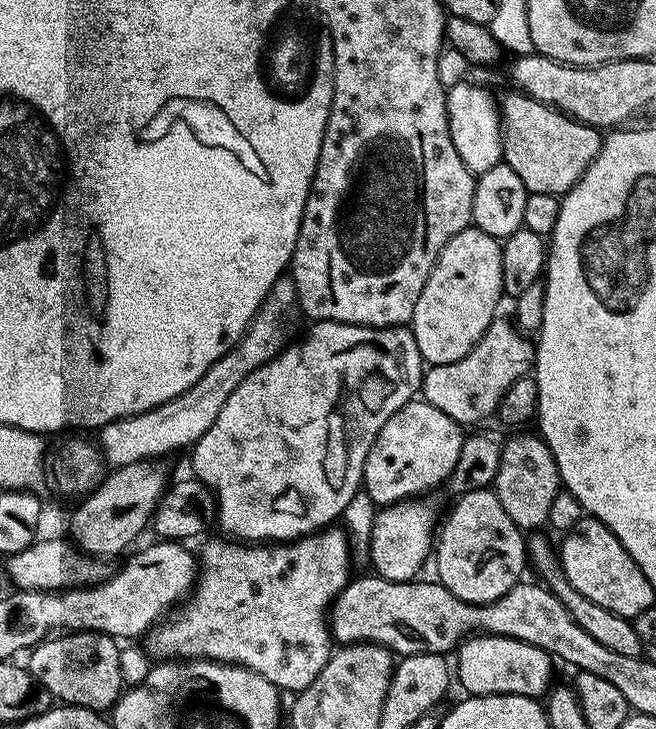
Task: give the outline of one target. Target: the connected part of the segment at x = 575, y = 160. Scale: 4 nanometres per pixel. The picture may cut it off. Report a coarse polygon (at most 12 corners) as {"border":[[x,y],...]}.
{"border":[[519,90],[498,100],[503,163],[563,197],[604,144]]}

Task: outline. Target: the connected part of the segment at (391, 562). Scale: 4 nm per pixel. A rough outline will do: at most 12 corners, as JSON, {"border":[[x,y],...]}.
{"border":[[430,498],[381,507],[369,563],[411,583],[434,546]]}

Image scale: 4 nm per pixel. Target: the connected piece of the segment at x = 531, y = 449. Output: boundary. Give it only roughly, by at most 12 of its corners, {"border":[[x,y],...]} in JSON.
{"border":[[539,435],[505,439],[494,491],[521,530],[547,525],[561,488]]}

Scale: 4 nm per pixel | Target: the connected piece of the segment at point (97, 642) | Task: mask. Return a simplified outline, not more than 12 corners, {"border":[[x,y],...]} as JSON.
{"border":[[104,632],[45,638],[26,667],[53,701],[111,709],[121,645]]}

